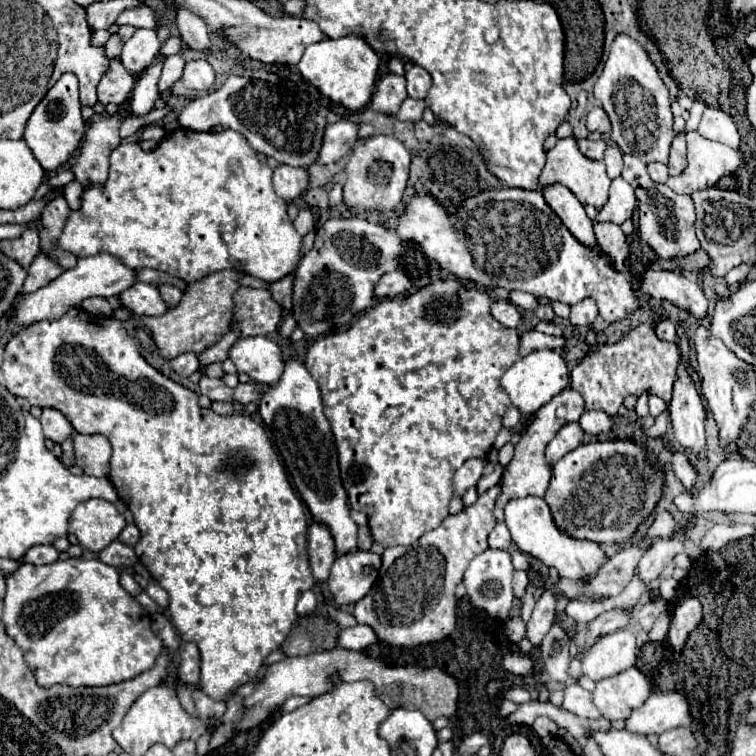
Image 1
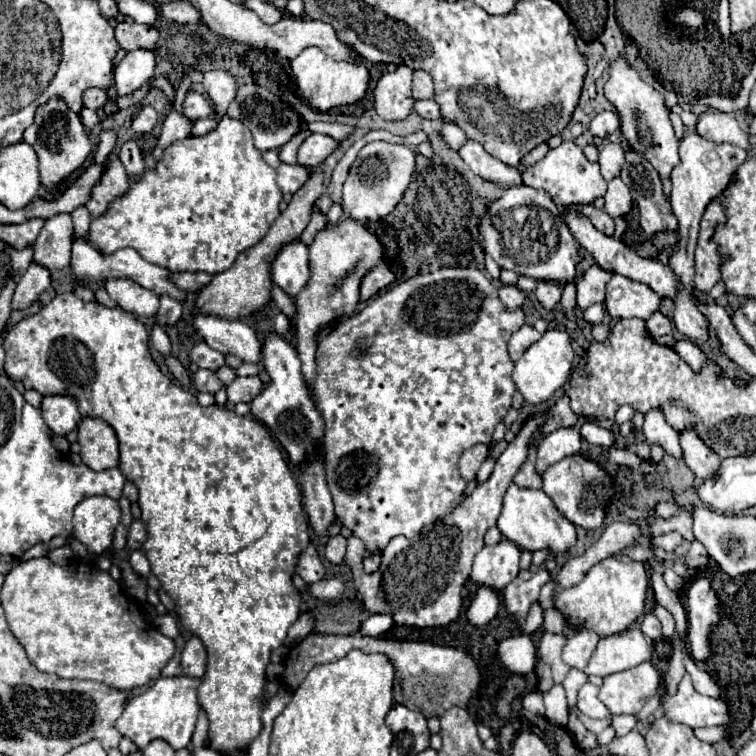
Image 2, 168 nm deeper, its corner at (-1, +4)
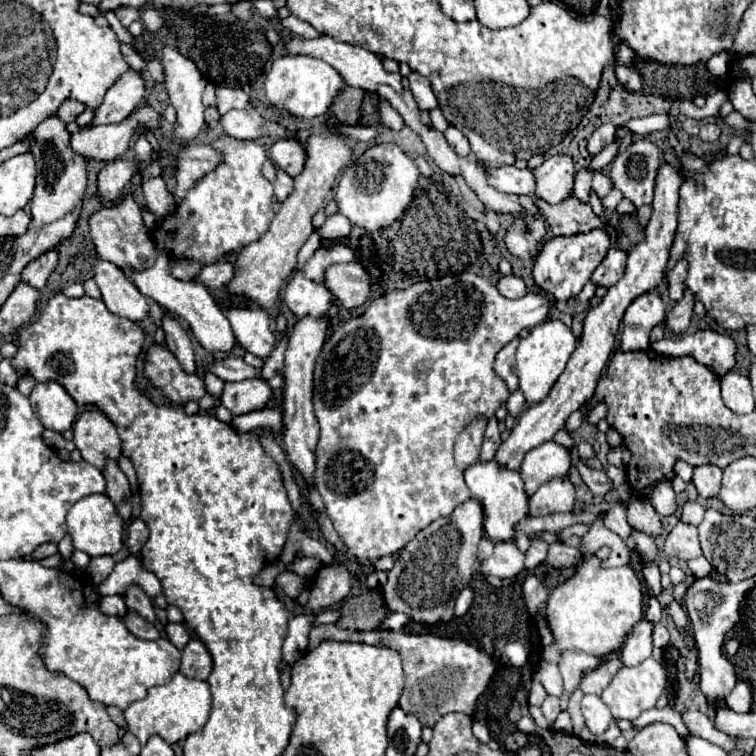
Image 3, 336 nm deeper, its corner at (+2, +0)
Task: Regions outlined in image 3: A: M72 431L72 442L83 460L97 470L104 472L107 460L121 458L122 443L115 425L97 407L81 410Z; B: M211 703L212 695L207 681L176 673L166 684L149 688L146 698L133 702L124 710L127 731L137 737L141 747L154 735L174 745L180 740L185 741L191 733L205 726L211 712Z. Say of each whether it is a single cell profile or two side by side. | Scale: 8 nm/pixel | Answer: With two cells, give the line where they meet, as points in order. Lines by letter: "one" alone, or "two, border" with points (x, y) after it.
A: one
B: one

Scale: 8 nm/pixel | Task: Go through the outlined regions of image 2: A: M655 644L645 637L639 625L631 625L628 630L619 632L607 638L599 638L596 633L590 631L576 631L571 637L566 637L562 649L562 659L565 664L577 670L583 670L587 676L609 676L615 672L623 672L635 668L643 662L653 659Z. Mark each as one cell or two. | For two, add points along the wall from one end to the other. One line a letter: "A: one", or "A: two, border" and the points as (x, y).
A: two, border (600, 638), (591, 655), (583, 671)

